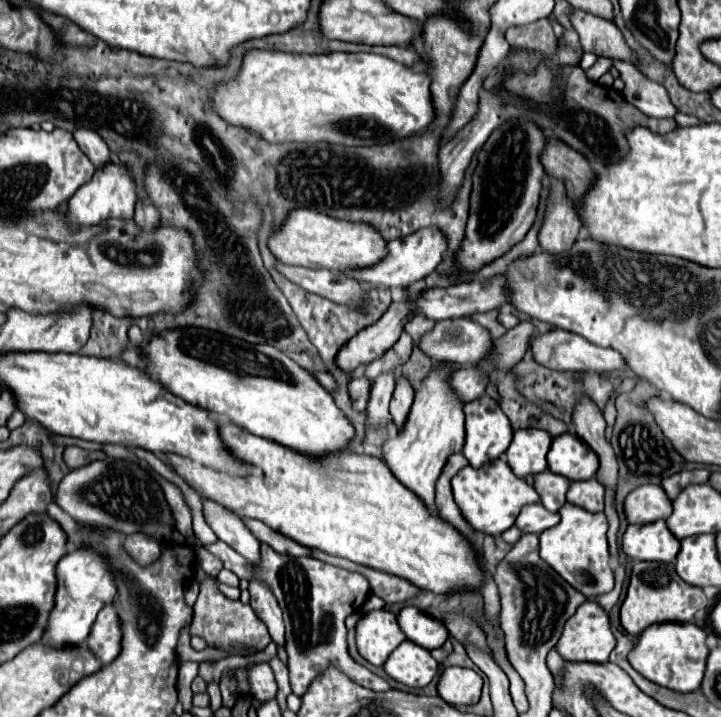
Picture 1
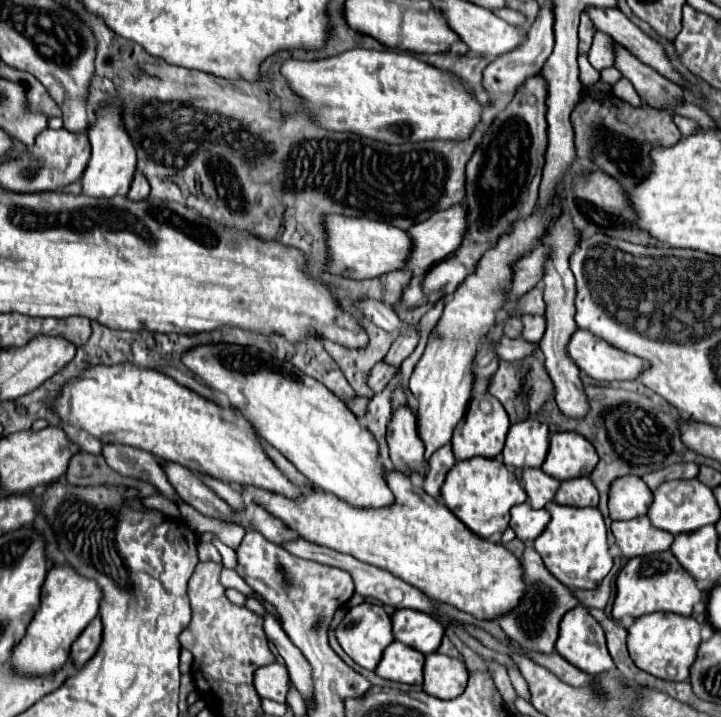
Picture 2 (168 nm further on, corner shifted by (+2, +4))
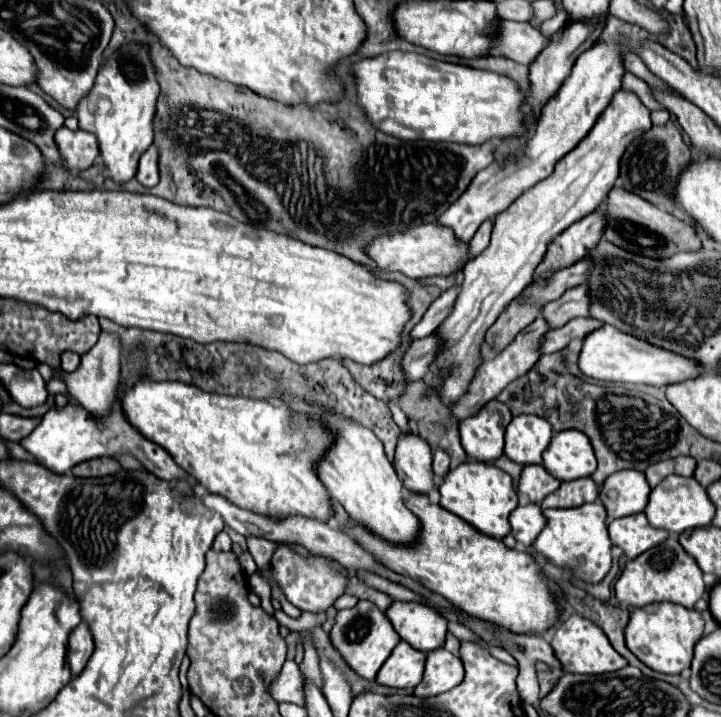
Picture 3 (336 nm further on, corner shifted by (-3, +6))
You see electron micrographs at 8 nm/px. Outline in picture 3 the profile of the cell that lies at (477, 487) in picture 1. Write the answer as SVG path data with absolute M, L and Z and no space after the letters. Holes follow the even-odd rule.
M465 462L453 468L443 482L439 484L441 500L439 504L475 526L479 532L493 536L493 538L505 538L511 532L509 514L517 508L517 492L513 490L511 476L503 470L499 470L493 464L485 462Z

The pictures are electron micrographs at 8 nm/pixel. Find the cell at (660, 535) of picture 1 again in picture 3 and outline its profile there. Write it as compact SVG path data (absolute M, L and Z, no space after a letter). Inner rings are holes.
M631 514L617 518L609 524L609 538L615 546L623 548L627 558L637 558L645 550L661 544L669 532L661 528L651 528L645 514Z

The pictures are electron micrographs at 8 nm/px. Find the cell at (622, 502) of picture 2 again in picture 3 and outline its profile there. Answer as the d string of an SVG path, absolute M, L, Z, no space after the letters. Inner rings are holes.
M639 470L615 472L603 482L599 498L609 514L609 518L621 518L629 514L643 512L649 500L649 484L645 474Z

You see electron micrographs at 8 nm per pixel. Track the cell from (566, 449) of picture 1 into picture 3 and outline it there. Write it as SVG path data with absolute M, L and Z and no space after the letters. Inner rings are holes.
M563 430L553 436L547 452L543 452L543 466L551 476L567 482L593 474L597 460L593 446L583 432Z

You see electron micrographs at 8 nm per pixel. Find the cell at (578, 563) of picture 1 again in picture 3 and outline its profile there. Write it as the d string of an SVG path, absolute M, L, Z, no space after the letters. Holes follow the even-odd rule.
M583 504L579 508L551 508L543 510L543 516L547 518L545 528L535 540L535 550L547 556L553 564L571 568L581 580L585 582L601 582L605 574L611 568L611 540L607 534L607 524L605 524L605 508L603 504Z

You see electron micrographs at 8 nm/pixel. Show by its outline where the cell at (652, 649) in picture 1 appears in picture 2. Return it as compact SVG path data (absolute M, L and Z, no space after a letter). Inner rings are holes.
M654 612L648 616L636 618L634 624L628 628L628 652L634 664L652 676L658 676L670 682L690 680L690 666L694 664L700 642L702 642L700 624L692 616Z

